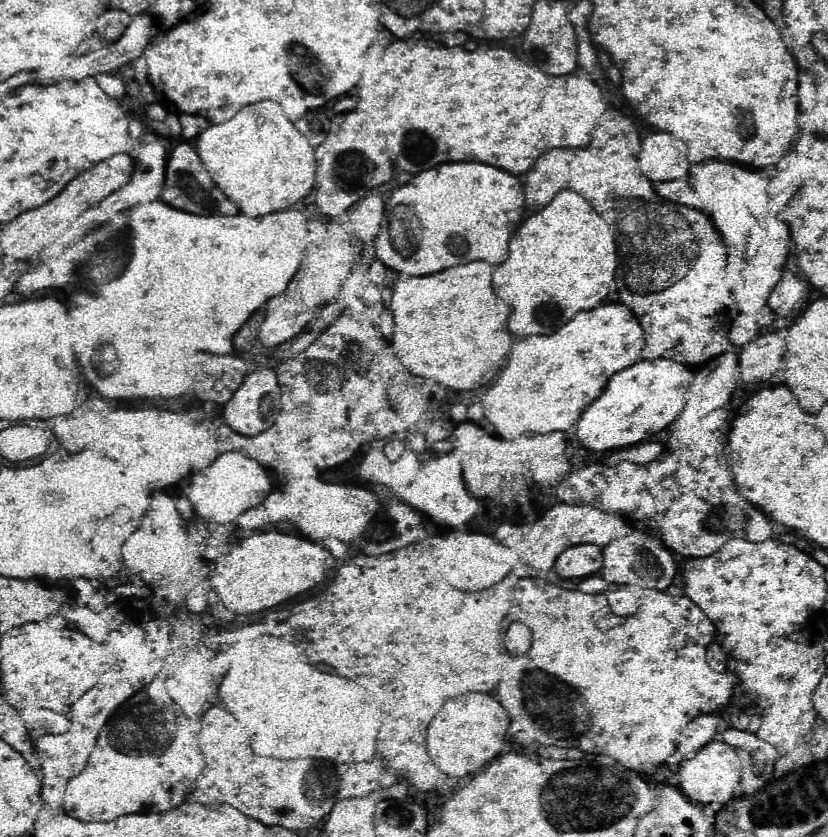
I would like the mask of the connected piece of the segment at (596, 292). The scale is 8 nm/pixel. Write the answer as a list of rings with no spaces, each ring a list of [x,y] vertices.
[[[563,189],[545,209],[541,209],[539,213],[531,215],[524,221],[511,238],[507,259],[495,267],[493,287],[495,293],[511,305],[509,329],[513,335],[517,337],[551,335],[575,313],[601,305],[601,301],[609,293],[607,285],[611,283],[617,265],[615,239],[609,225],[603,221],[601,215],[593,211],[593,207],[585,201],[585,197],[581,197],[573,189]]]

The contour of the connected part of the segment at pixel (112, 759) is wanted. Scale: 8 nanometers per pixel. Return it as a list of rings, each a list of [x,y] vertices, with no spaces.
[[[157,677],[147,687],[125,699],[125,703],[121,703],[107,719],[87,767],[67,781],[63,807],[69,815],[81,821],[113,821],[127,813],[151,813],[155,809],[167,811],[187,799],[187,795],[195,789],[195,781],[203,767],[205,757],[201,755],[199,747],[197,723],[185,717],[181,707],[177,707],[177,703],[169,699],[169,693],[165,691],[165,681]]]

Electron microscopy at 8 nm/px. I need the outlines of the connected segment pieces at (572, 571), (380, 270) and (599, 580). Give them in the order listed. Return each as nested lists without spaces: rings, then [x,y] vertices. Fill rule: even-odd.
[[[573,545],[567,547],[557,559],[557,571],[563,577],[581,577],[585,573],[595,573],[603,567],[599,547],[595,545]]]
[[[375,259],[371,263],[371,267],[369,267],[369,279],[375,285],[381,285],[383,283],[383,279],[385,279],[385,267],[383,267],[383,263],[379,259]]]
[[[587,577],[581,583],[581,591],[583,593],[607,593],[609,583],[603,577]]]

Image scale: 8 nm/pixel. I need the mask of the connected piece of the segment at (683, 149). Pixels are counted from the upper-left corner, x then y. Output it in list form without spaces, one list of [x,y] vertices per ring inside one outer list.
[[[667,131],[651,133],[643,139],[639,167],[647,179],[657,183],[681,179],[691,171],[687,161],[687,145]]]

